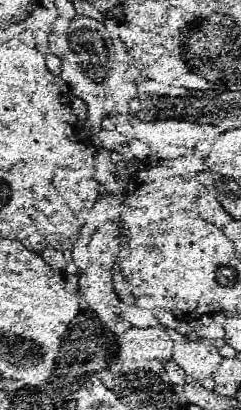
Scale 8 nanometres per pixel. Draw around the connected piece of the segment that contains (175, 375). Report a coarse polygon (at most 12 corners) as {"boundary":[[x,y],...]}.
{"boundary":[[173,361],[163,363],[165,381],[183,385],[181,367]]}

